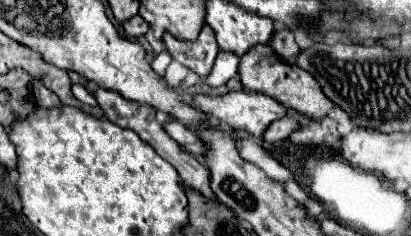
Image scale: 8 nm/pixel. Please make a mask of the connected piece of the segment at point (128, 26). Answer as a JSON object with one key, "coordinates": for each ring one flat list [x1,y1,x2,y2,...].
{"coordinates":[[134,16,134,18,130,18,130,20,126,20,126,22,122,22,122,26,124,26,124,32,130,36,130,38,138,38,138,36,144,36,146,32,148,32,148,22,144,22,144,18,140,18,140,16]]}

